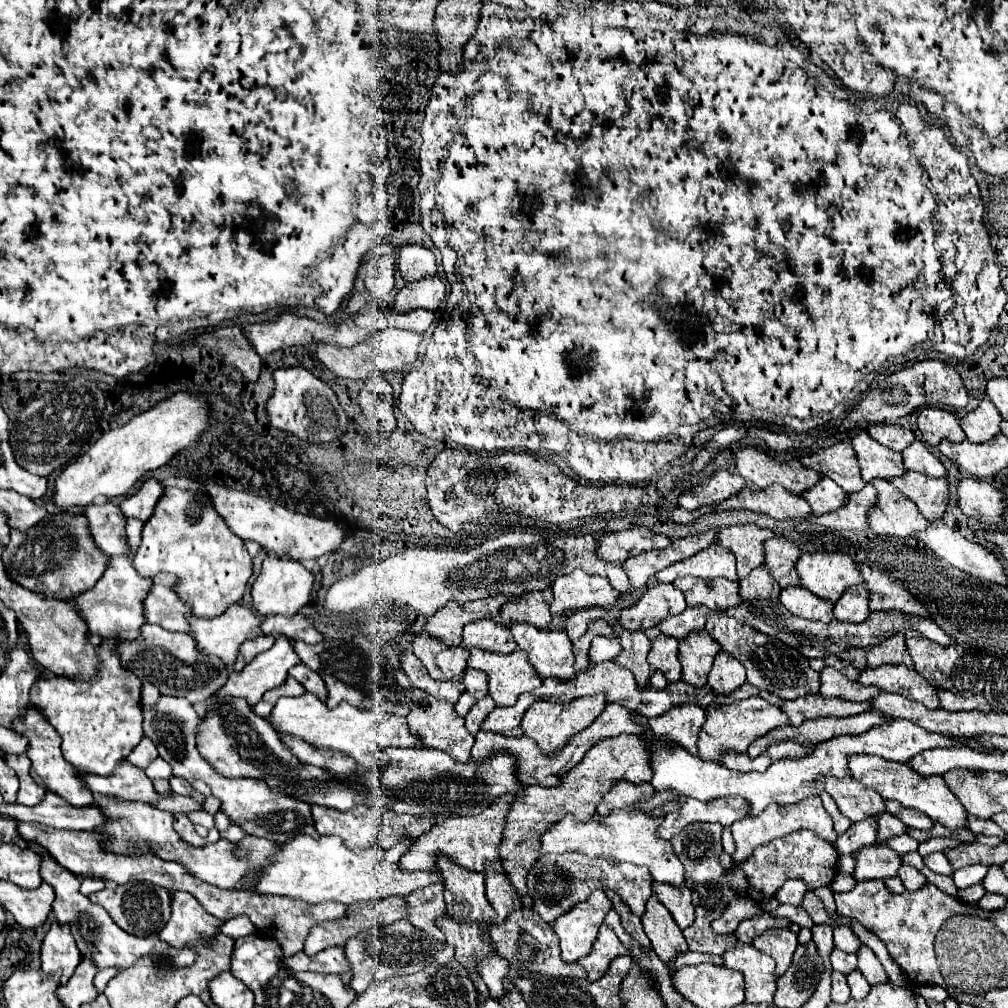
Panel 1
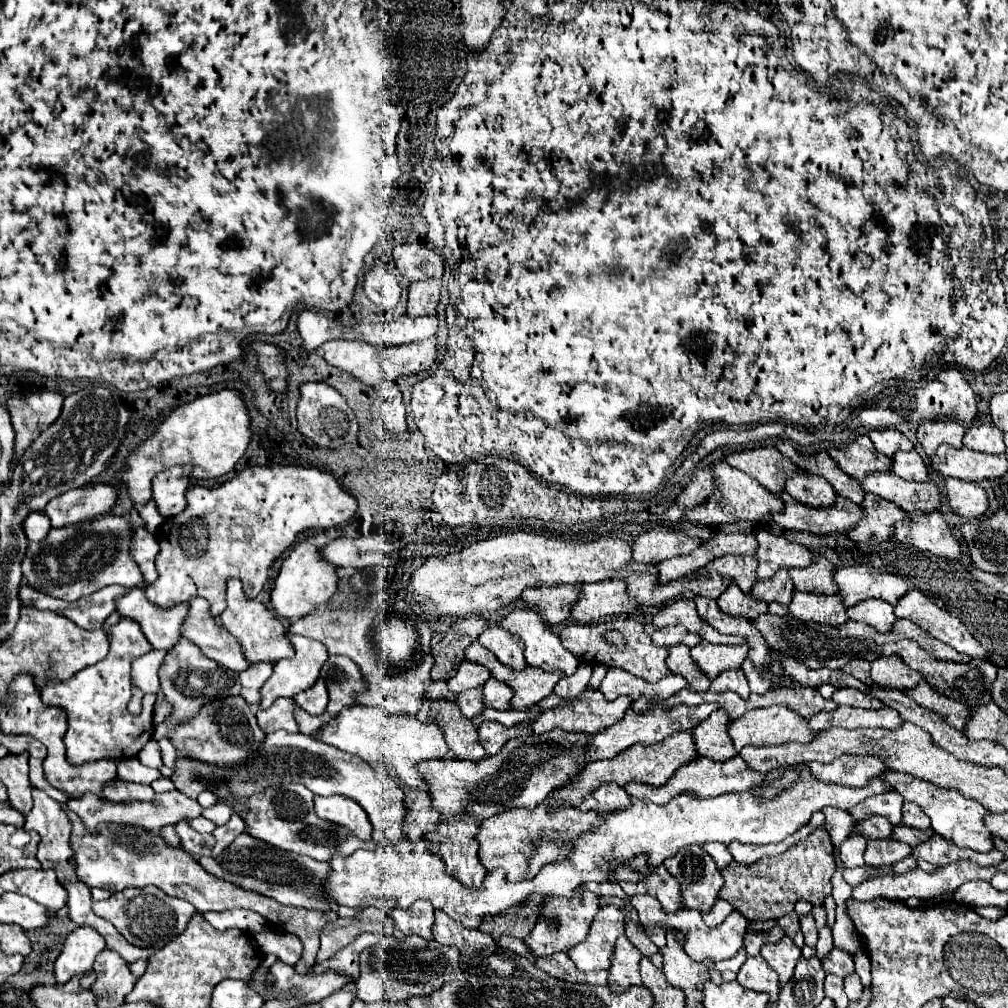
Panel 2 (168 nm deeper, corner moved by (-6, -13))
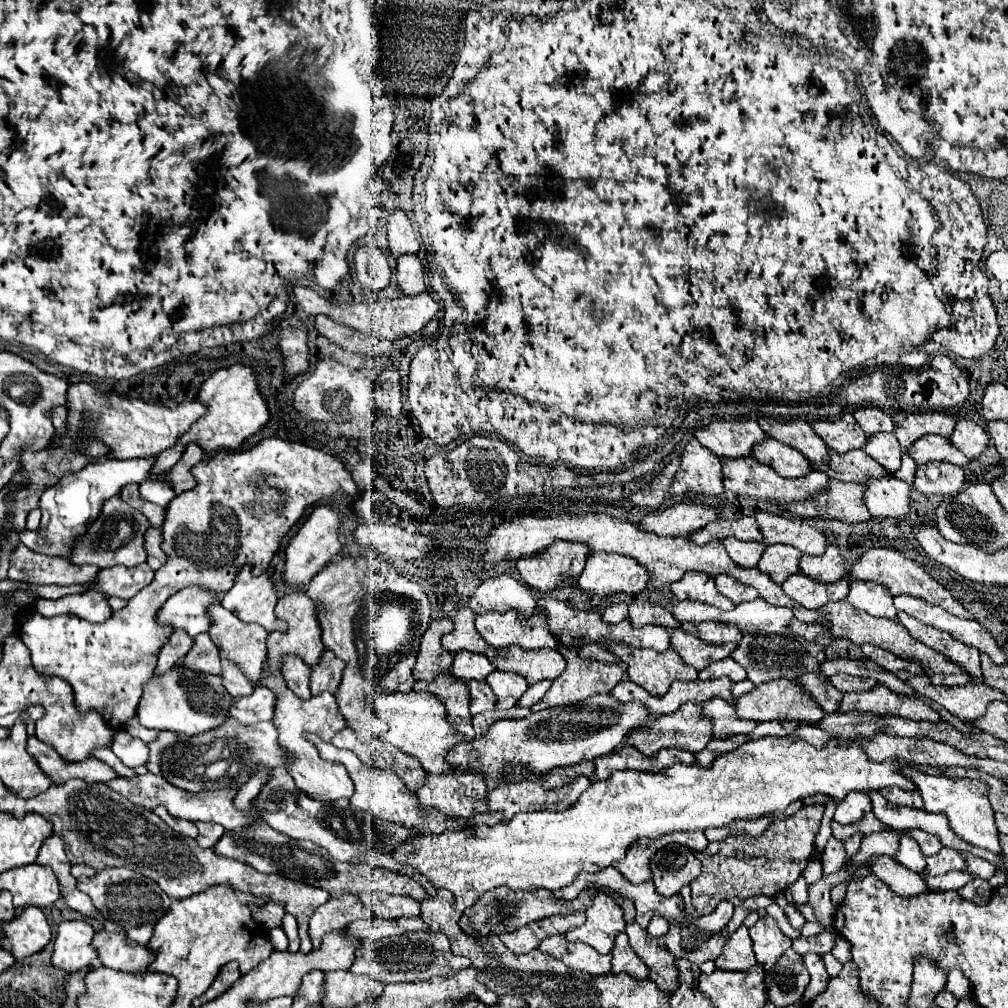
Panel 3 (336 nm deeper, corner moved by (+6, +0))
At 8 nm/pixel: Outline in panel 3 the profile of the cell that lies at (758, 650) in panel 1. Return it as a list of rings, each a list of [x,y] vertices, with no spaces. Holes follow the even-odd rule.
[[[688,572],[682,580],[672,584],[672,592],[678,600],[690,598],[690,600],[698,600],[698,602],[710,604],[720,610],[732,610],[736,606],[734,602],[730,602],[716,590],[714,578],[710,578],[702,572]]]

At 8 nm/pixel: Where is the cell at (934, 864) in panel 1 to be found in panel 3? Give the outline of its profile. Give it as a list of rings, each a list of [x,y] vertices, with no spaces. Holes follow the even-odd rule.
[[[908,836],[900,840],[900,850],[896,854],[896,860],[914,872],[922,872],[926,868],[926,856],[920,852],[916,842]]]

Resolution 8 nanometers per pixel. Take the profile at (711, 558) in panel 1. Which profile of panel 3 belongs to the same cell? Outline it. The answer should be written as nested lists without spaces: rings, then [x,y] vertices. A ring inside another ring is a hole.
[[[724,538],[722,546],[726,548],[728,556],[740,564],[742,568],[752,568],[758,564],[762,552],[764,552],[764,544],[762,542],[740,542],[736,538]]]

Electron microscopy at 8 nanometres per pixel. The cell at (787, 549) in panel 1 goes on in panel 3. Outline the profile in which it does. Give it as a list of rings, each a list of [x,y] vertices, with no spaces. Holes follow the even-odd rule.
[[[828,544],[822,556],[804,554],[800,558],[800,572],[808,574],[812,580],[818,580],[818,582],[836,582],[846,576],[846,568],[844,568],[840,550],[832,544]]]

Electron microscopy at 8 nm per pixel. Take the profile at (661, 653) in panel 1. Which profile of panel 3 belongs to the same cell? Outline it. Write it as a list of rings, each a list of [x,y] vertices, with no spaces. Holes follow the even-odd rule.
[[[680,628],[672,630],[670,646],[684,660],[684,664],[694,666],[696,670],[702,670],[708,664],[730,656],[730,652],[736,648],[736,644],[724,644],[724,646],[720,646],[720,644],[706,644],[700,638],[694,638],[694,636],[682,632]]]

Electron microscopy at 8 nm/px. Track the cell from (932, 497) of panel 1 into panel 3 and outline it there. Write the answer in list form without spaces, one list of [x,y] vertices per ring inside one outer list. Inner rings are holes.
[[[830,450],[828,464],[812,464],[816,470],[826,472],[832,480],[842,482],[858,482],[864,484],[868,480],[884,480],[884,476],[894,476],[886,468],[880,468],[864,450],[850,450],[846,454],[836,454]]]

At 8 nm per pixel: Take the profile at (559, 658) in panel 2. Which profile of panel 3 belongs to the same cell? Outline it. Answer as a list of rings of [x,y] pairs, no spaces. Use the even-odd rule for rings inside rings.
[[[496,576],[496,578],[486,578],[476,592],[470,596],[468,606],[472,608],[474,614],[484,614],[488,610],[498,610],[498,612],[508,612],[516,610],[518,620],[526,624],[536,612],[536,602],[532,598],[532,592],[512,576]]]

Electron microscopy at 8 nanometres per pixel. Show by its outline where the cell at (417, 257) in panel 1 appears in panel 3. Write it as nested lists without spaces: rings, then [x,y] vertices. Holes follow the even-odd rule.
[[[396,210],[388,218],[388,248],[394,258],[398,258],[402,254],[418,254],[418,250],[420,250],[416,232],[414,232],[408,216],[402,210]]]

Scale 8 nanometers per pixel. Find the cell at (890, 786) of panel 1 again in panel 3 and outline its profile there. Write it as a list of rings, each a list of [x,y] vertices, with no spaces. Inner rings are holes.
[[[904,766],[902,774],[906,774],[922,792],[926,812],[944,812],[948,816],[948,824],[952,832],[956,832],[956,836],[960,836],[968,844],[986,848],[990,852],[1000,852],[998,830],[994,824],[994,810],[988,802],[988,786],[984,782],[968,778],[948,778],[942,774],[926,774],[910,766]]]

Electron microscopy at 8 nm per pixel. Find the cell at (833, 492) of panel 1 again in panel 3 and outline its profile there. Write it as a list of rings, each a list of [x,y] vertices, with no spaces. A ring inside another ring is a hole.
[[[766,438],[762,444],[756,444],[752,456],[762,464],[770,466],[776,474],[786,478],[802,478],[808,476],[808,472],[812,472],[812,464],[804,460],[800,452],[788,448],[786,444],[780,444],[778,440]]]

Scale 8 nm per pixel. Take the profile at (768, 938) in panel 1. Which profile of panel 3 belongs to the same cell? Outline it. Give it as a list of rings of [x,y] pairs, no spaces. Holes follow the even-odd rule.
[[[770,916],[760,918],[750,928],[750,938],[754,942],[756,960],[764,970],[772,968],[776,964],[776,960],[782,956],[782,952],[788,950],[790,944],[792,944],[792,940],[782,934],[778,924]]]

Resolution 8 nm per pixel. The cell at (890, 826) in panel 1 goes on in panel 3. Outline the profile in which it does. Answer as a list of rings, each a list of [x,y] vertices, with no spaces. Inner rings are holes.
[[[850,792],[844,800],[838,802],[834,820],[838,824],[856,824],[862,816],[872,812],[872,802],[866,792]]]

